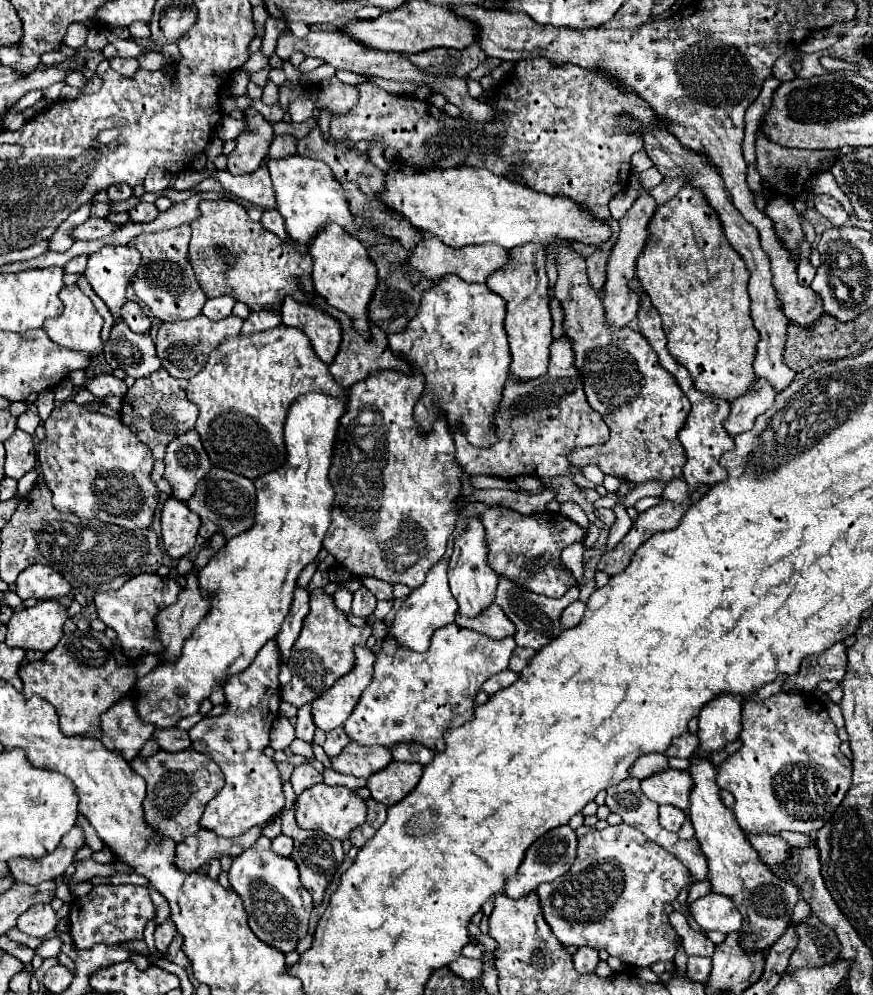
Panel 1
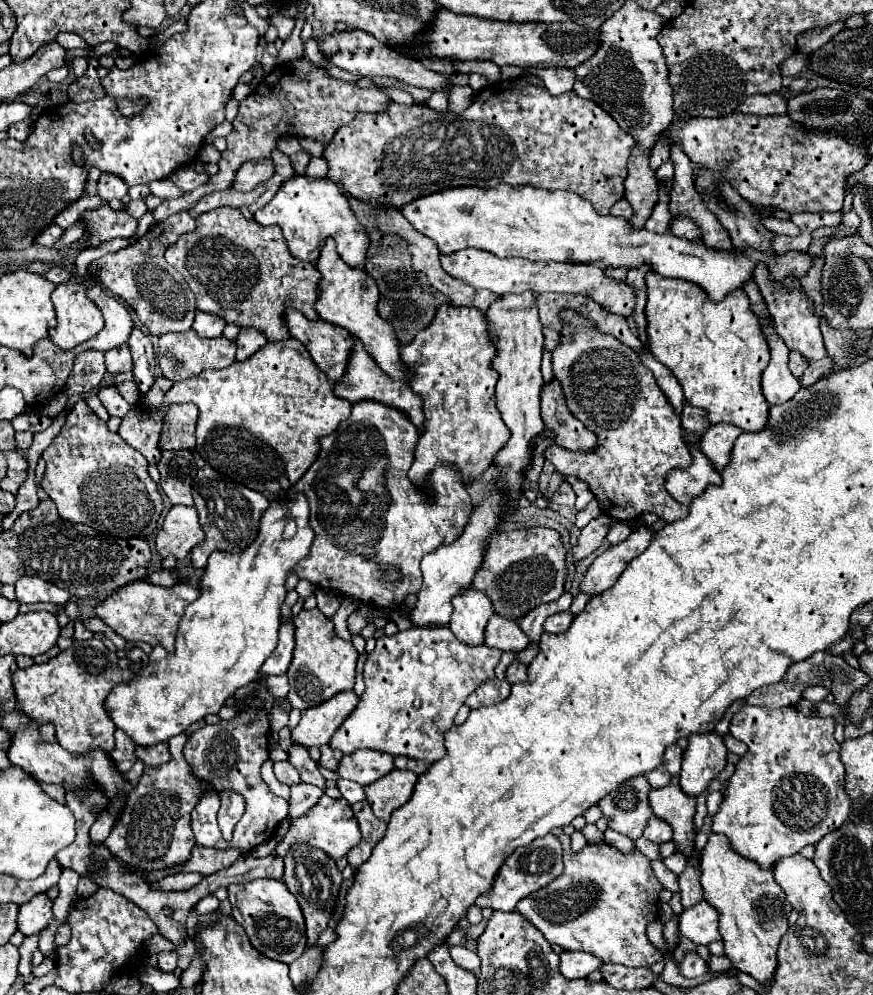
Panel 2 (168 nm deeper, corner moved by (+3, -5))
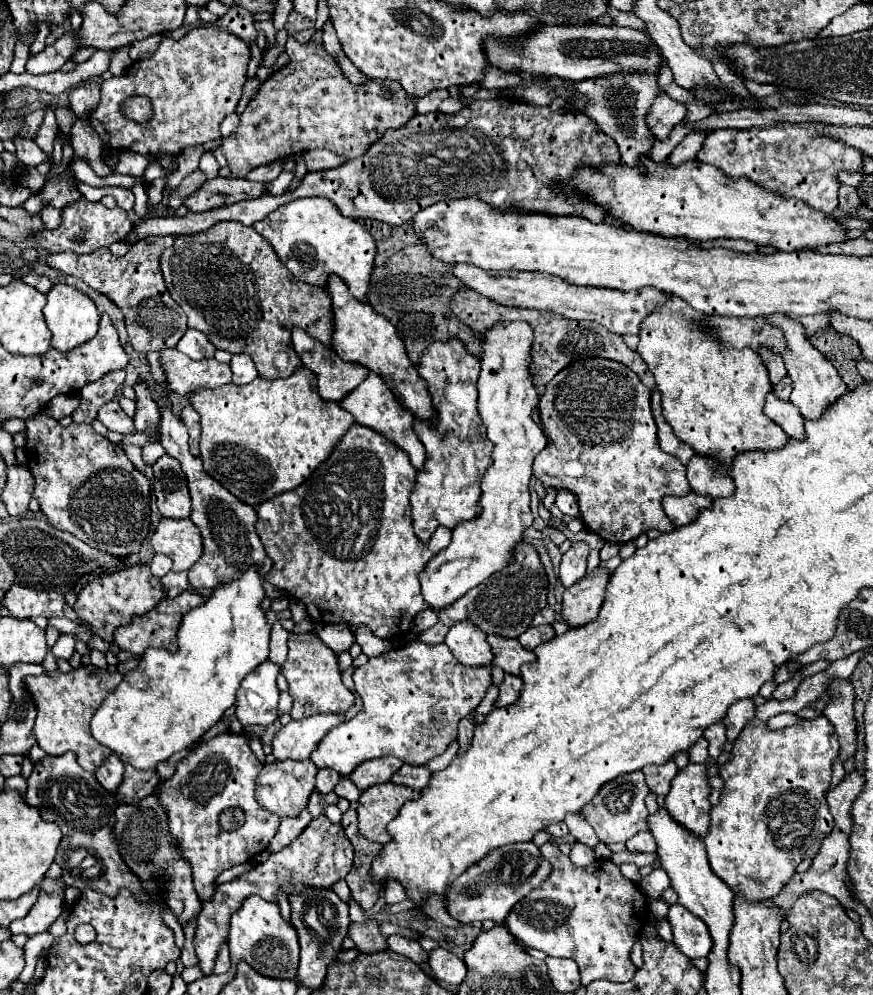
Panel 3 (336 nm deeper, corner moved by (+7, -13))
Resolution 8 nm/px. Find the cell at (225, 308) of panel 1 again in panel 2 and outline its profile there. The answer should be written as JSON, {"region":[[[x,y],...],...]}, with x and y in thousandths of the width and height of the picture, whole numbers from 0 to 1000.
{"region":[[[226,314],[223,324],[221,324],[221,332],[230,340],[249,340],[255,336],[255,330],[258,330],[258,324],[251,318],[235,316],[235,314]]]}

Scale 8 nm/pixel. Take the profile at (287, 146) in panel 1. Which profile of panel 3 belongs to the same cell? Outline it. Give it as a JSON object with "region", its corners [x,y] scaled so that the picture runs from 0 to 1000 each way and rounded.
{"region":[[[244,179],[235,183],[223,195],[214,197],[210,205],[219,213],[237,213],[244,209],[262,207],[276,201],[290,201],[304,195],[301,183],[288,183],[283,179]]]}

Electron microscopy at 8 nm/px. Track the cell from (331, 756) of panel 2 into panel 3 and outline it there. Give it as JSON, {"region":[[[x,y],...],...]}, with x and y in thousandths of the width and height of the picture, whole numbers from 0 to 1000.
{"region":[[[368,772],[361,780],[361,792],[372,798],[372,796],[379,796],[388,784],[391,784],[391,778],[381,776],[379,772]]]}

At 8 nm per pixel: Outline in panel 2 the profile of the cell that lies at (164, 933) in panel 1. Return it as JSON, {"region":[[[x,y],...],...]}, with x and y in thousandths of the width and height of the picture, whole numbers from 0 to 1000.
{"region":[[[184,957],[180,965],[180,973],[187,977],[200,977],[203,973],[203,959],[200,957]]]}

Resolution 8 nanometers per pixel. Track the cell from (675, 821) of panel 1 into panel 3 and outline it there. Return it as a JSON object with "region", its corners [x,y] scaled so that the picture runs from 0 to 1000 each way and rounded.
{"region":[[[737,834],[730,840],[725,840],[723,844],[718,844],[716,850],[723,856],[750,856],[753,854],[753,846],[748,844],[748,838],[743,834]]]}

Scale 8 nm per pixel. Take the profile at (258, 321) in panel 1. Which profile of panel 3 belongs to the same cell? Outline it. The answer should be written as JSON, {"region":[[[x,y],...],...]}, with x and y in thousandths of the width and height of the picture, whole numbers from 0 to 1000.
{"region":[[[267,356],[265,372],[269,386],[285,386],[288,382],[294,380],[294,370],[285,356]]]}

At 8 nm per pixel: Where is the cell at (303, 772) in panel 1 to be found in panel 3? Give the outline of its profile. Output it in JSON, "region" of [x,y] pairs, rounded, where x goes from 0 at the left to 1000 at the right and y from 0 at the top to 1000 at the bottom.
{"region":[[[347,814],[345,818],[340,820],[329,820],[329,822],[322,822],[322,830],[315,838],[315,842],[310,844],[308,848],[308,856],[320,856],[322,852],[326,852],[329,848],[333,848],[347,834],[349,830],[356,826],[356,818],[352,814]]]}

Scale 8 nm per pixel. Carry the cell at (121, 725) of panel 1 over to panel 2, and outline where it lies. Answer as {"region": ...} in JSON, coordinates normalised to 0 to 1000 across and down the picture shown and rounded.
{"region":[[[134,734],[132,736],[132,752],[125,756],[125,760],[127,760],[127,764],[129,764],[129,768],[132,768],[132,772],[136,776],[145,776],[157,764],[155,762],[155,748],[152,748],[152,744],[143,736]]]}

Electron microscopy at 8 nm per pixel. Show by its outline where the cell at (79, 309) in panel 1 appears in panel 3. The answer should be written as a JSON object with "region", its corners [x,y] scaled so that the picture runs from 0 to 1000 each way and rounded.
{"region":[[[63,285],[54,295],[54,306],[49,310],[49,316],[52,316],[52,324],[54,324],[56,332],[61,334],[58,350],[63,350],[68,354],[79,354],[79,352],[93,348],[95,344],[104,342],[111,336],[113,312],[109,310],[109,306],[102,297],[86,291],[84,287]]]}

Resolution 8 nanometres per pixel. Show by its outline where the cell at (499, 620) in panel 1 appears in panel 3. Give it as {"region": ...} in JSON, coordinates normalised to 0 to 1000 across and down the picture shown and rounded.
{"region":[[[560,637],[558,645],[565,653],[565,669],[574,669],[583,677],[595,677],[599,667],[613,663],[613,657],[608,653],[601,653],[595,643]]]}

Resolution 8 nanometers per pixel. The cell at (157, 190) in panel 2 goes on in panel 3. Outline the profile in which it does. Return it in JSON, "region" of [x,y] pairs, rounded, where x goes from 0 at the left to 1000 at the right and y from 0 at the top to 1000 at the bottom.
{"region":[[[155,185],[152,195],[155,195],[155,209],[152,211],[159,217],[164,217],[164,209],[168,209],[168,191],[166,191],[166,187],[164,185]]]}

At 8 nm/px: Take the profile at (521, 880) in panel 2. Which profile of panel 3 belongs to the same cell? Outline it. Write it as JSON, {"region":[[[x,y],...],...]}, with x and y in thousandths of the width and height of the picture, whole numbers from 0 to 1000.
{"region":[[[611,846],[601,848],[583,848],[581,852],[569,852],[523,882],[523,888],[517,888],[512,901],[512,915],[528,929],[537,929],[540,925],[565,925],[567,929],[576,929],[581,925],[583,915],[601,903],[611,892],[620,890],[631,878],[631,868],[617,856]]]}

